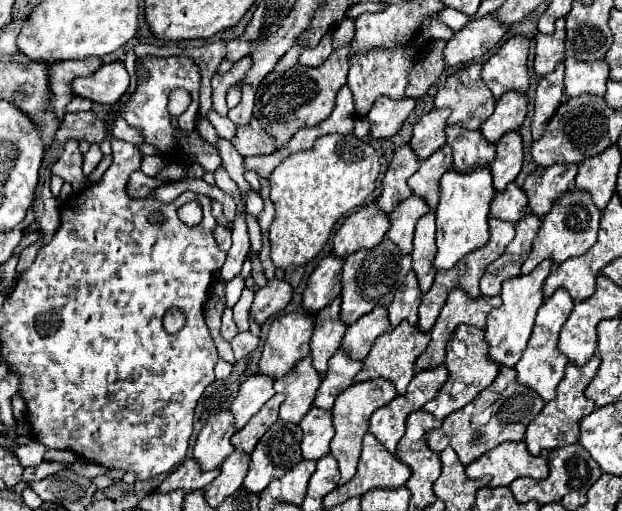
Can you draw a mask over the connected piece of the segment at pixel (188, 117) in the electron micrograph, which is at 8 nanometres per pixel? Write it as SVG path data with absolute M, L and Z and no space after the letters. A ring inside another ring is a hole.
M185 57L141 59L139 65L145 67L145 69L149 69L149 75L141 77L137 91L131 95L131 99L129 99L129 103L123 107L121 115L123 115L123 119L125 119L129 125L133 125L133 127L137 127L137 129L143 131L147 143L155 145L161 153L171 155L171 153L175 151L175 137L173 137L173 135L175 135L175 125L177 125L177 129L181 129L181 131L193 131L193 129L195 129L197 111L199 111L199 77L201 77L201 75L199 75L199 69L197 69L197 65L195 65L191 59L185 59ZM177 87L187 89L187 91L191 93L191 97L193 97L193 103L191 103L189 109L187 109L183 115L179 115L177 121L175 121L175 119L169 115L169 111L167 111L167 101L169 101L169 93L171 93L173 89L177 89Z

